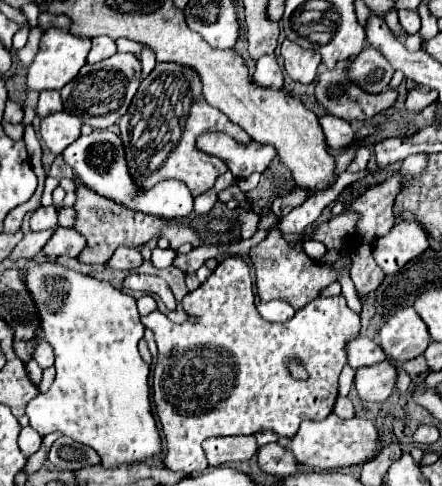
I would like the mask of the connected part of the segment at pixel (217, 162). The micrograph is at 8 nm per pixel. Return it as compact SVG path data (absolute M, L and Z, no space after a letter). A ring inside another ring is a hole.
M177 63L155 65L155 69L141 81L139 93L135 93L135 101L131 101L131 109L127 109L123 121L119 121L119 129L127 153L127 167L131 169L131 177L135 177L135 185L139 185L139 189L151 189L157 181L175 179L183 181L193 197L213 189L215 179L227 171L227 165L221 159L209 157L195 147L197 135L223 131L235 141L251 141L239 125L231 123L219 109L211 107L201 97L197 73Z

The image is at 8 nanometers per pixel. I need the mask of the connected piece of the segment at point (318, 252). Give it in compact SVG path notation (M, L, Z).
M306 240L303 243L303 250L314 261L320 261L327 253L325 245L315 240Z

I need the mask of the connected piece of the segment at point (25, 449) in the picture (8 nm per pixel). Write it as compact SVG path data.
M29 425L23 427L19 433L19 447L21 447L21 453L25 453L25 457L29 459L35 451L39 451L41 435L35 429L31 429Z

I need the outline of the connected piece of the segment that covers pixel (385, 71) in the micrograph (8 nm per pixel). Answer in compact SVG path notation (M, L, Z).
M367 45L363 53L359 53L349 65L351 79L369 93L385 91L393 73L395 69L391 67L391 63L387 63L383 53L379 53L379 49L375 49L373 45Z

